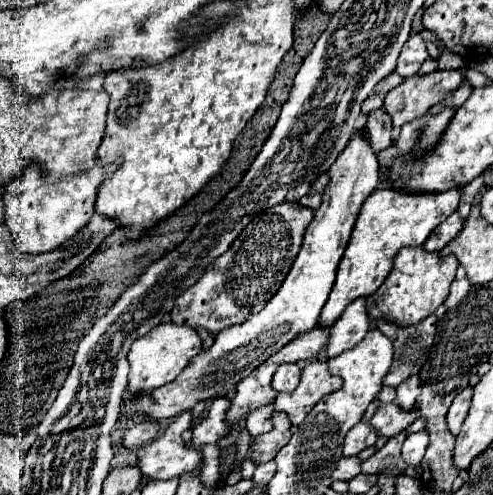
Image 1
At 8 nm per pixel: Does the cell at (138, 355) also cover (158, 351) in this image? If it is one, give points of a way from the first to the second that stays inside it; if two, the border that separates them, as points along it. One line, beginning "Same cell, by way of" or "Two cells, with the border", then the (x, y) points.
Same cell, by way of (148, 351)

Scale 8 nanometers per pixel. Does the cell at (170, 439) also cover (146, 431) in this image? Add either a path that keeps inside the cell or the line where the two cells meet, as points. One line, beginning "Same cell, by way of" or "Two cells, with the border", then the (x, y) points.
Two cells, with the border (137, 450), (139, 450), (139, 448), (142, 448), (144, 445), (150, 444), (155, 438), (157, 438), (160, 432)

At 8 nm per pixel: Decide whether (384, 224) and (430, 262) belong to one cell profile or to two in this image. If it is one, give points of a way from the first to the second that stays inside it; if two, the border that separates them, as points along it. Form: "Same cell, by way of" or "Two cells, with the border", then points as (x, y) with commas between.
Two cells, with the border (366, 298), (373, 295), (378, 290), (378, 287), (382, 285), (384, 279), (392, 270), (395, 256), (404, 247), (422, 246)

